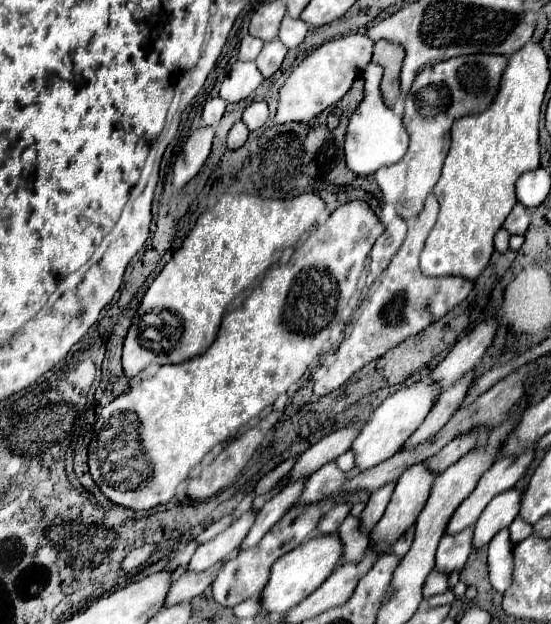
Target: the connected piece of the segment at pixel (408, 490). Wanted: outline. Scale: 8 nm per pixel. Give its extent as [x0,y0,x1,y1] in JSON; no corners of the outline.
[371,463,439,551]

